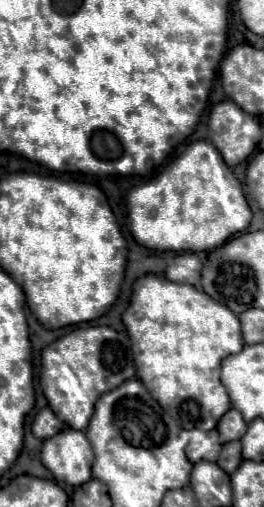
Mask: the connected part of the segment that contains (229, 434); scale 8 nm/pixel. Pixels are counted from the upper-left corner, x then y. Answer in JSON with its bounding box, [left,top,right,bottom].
[217,408,247,442]

